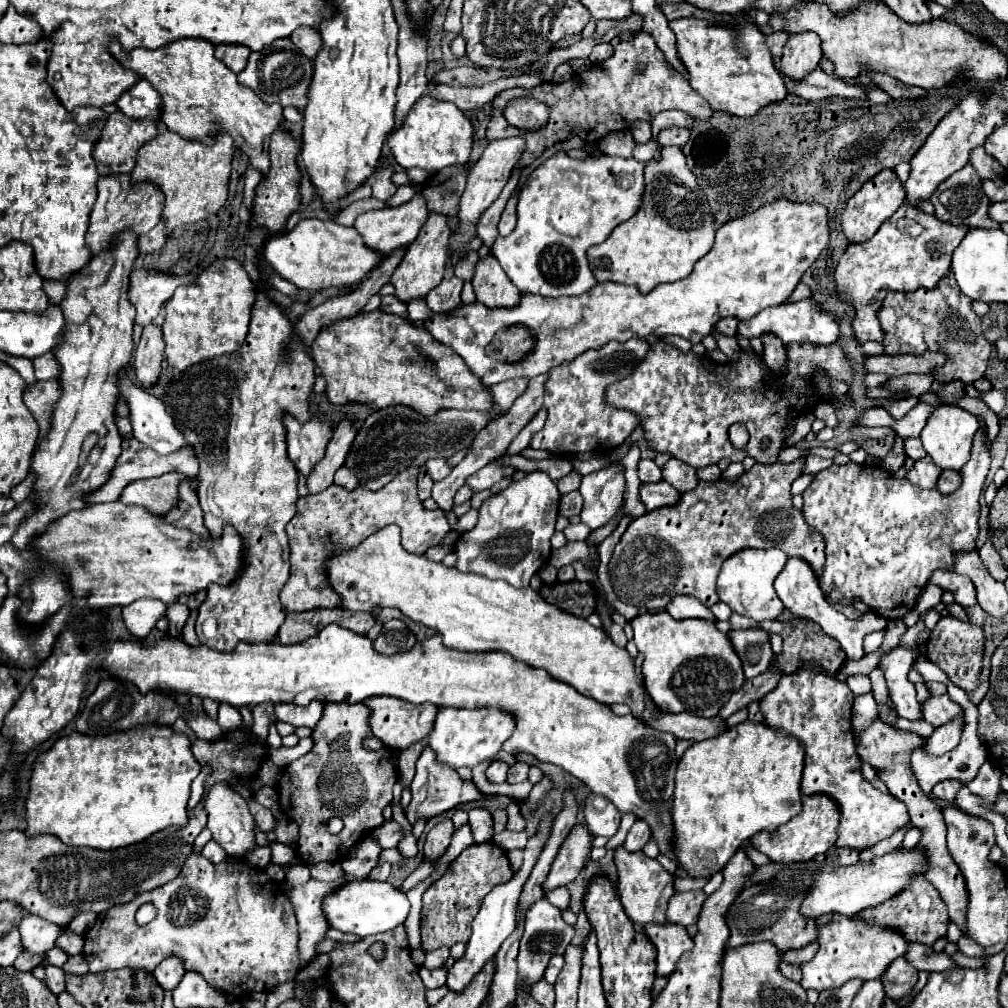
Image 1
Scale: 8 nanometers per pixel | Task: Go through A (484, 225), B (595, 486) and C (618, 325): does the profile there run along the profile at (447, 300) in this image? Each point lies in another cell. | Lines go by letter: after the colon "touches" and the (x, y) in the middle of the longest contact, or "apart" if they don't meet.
A: apart
B: apart
C: touches (448, 312)

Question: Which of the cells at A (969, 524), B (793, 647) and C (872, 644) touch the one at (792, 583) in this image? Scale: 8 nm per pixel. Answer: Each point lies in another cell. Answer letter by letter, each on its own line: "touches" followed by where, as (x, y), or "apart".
A: touches (821, 590)
B: touches (824, 632)
C: touches (865, 636)

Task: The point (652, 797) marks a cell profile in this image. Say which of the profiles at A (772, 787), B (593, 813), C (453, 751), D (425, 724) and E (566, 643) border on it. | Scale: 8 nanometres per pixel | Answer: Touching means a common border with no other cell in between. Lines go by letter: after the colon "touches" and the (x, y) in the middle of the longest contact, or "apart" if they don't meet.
A: touches (671, 812)
B: touches (608, 800)
C: touches (492, 708)
D: touches (401, 699)
E: touches (523, 663)

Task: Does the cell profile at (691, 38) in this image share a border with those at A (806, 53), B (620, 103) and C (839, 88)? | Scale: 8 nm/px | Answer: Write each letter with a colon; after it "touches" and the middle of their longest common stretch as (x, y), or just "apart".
A: touches (778, 69)
B: touches (700, 95)
C: touches (785, 86)

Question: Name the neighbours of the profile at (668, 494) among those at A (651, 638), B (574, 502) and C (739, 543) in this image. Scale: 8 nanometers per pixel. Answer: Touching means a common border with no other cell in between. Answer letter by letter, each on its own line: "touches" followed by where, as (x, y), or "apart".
A: apart
B: apart
C: touches (666, 505)

